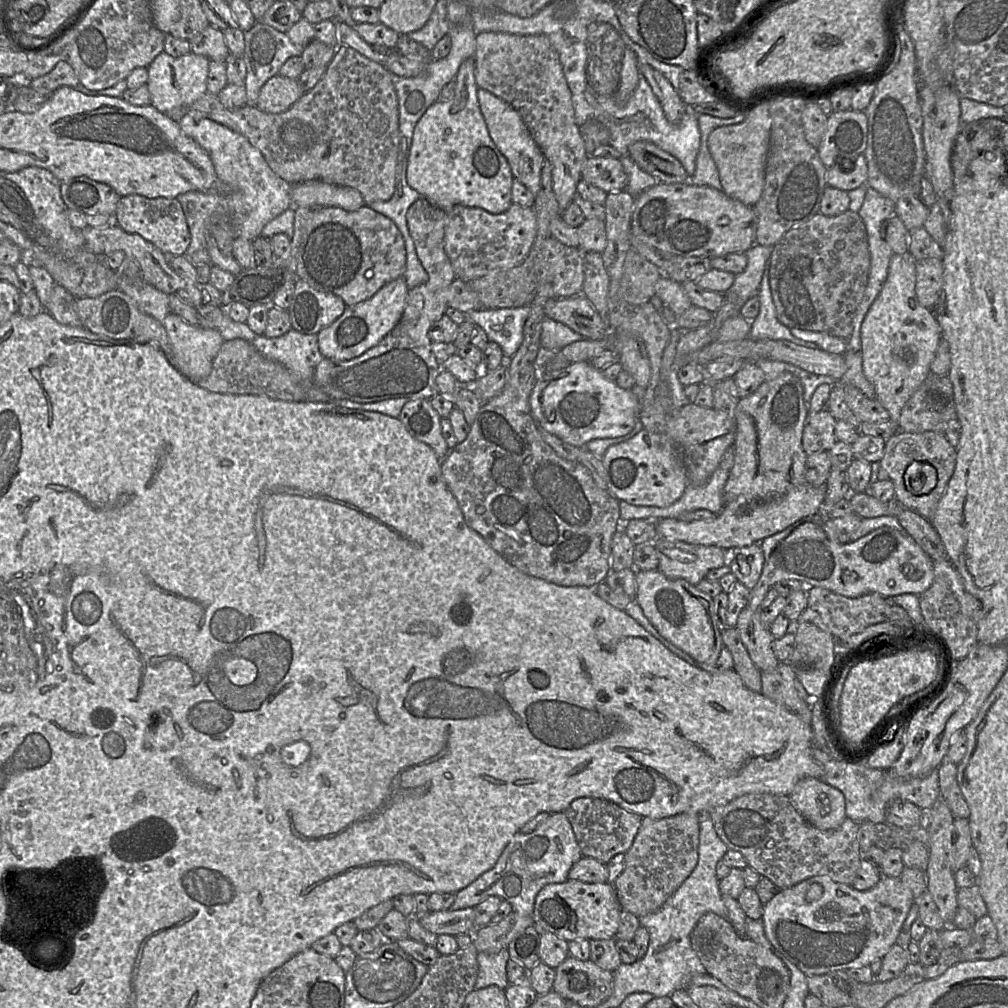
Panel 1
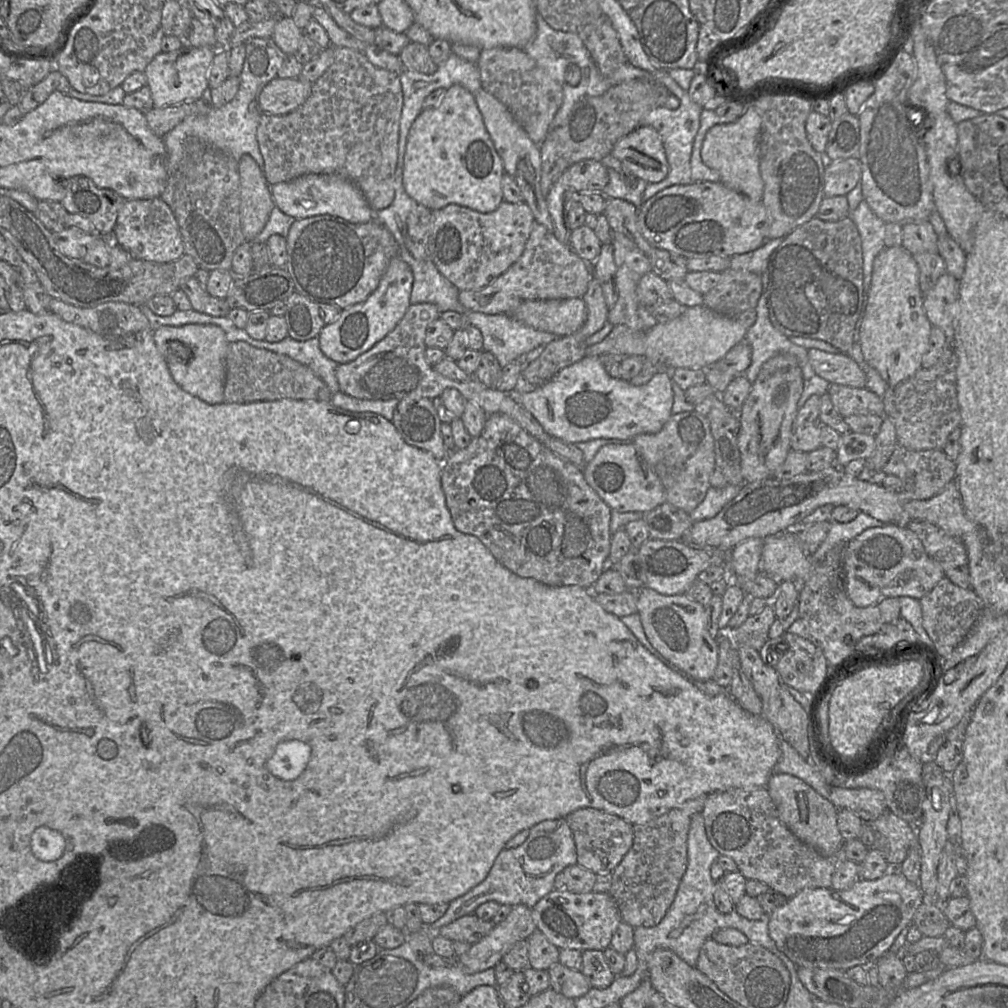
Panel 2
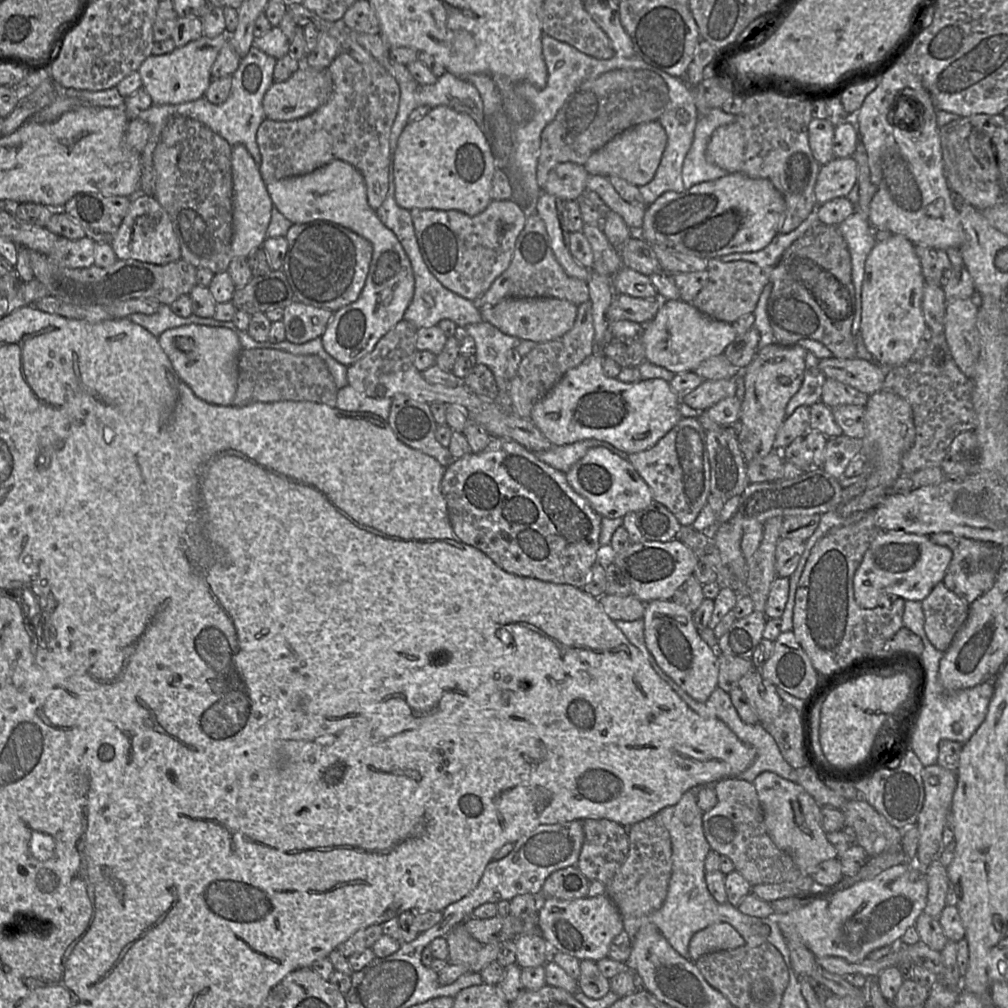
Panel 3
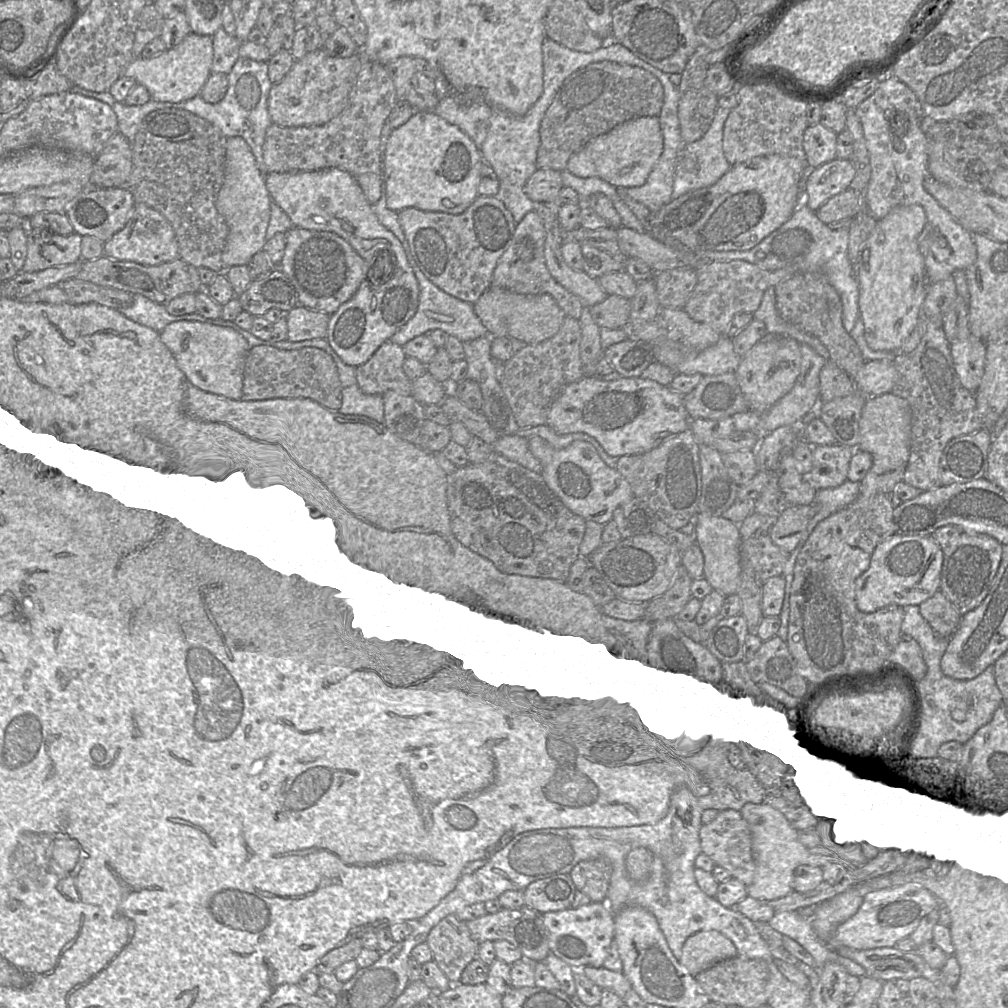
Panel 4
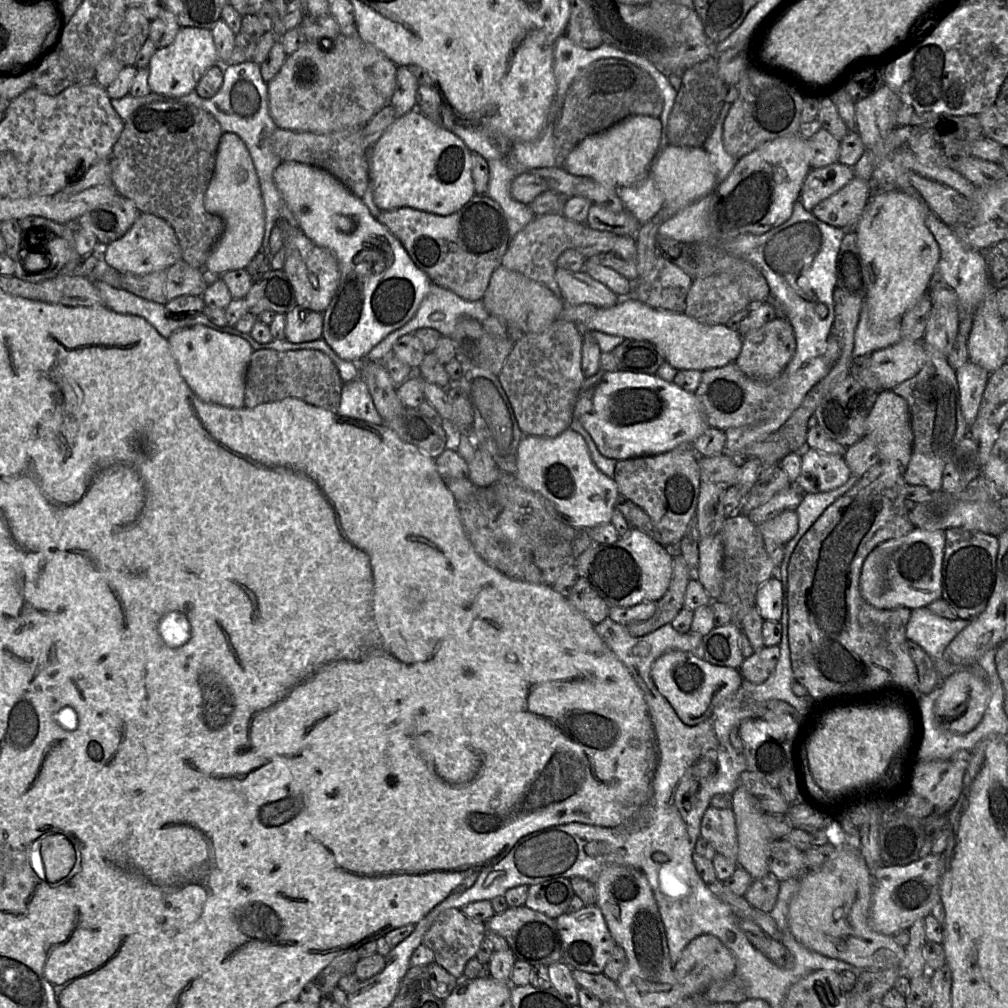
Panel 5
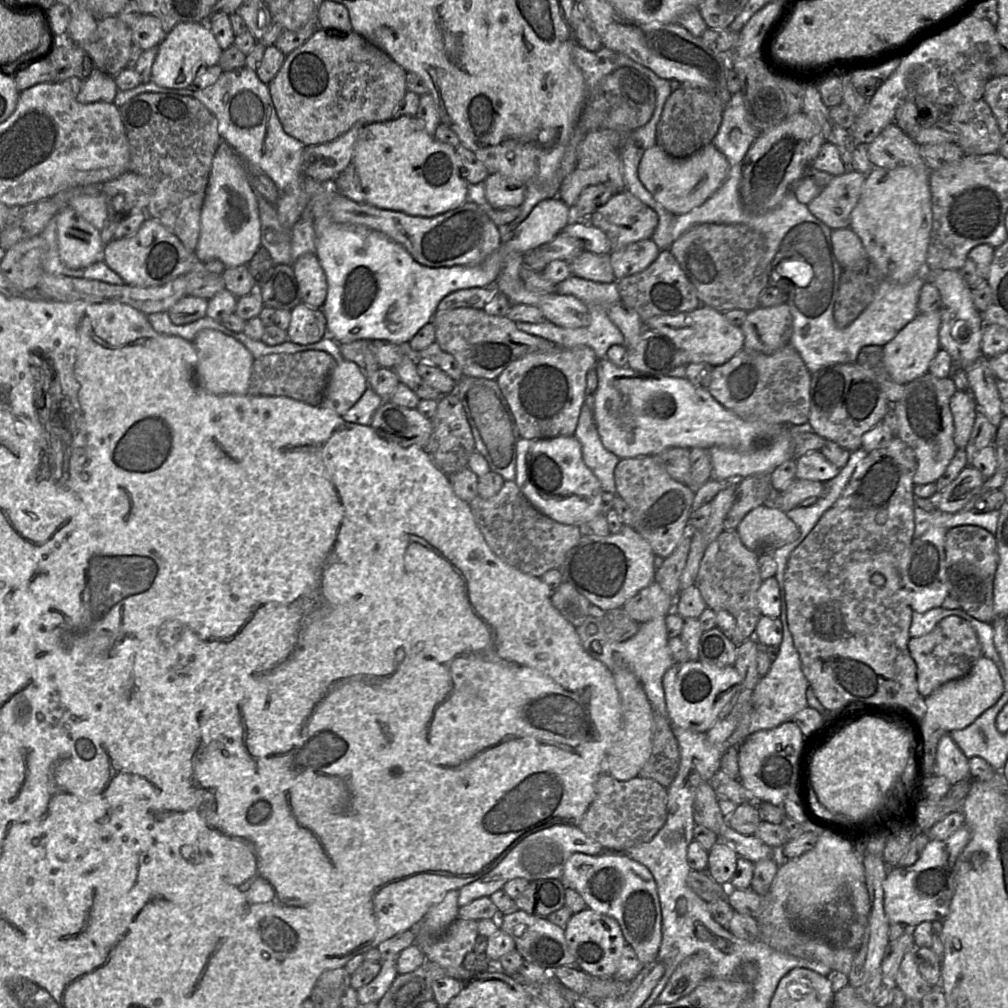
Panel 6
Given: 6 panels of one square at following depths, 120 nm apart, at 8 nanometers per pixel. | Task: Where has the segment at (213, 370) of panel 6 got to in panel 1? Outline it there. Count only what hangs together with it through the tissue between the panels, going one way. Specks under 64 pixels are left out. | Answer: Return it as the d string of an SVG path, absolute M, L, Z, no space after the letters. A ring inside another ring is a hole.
M172 312L161 323L170 340L170 361L176 369L194 382L207 378L224 342L220 332L191 325Z

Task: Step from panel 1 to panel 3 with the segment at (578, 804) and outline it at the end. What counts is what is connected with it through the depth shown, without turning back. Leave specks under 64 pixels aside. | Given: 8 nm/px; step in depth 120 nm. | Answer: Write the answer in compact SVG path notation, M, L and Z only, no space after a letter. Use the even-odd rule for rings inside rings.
M607 819L582 820L584 842L581 848L577 867L589 880L597 880L607 885L625 862L629 852L627 829Z

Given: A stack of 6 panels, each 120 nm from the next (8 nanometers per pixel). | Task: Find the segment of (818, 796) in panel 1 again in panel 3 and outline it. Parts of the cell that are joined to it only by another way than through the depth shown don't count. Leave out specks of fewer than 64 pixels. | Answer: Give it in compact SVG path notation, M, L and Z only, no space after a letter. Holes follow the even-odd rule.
M773 772L761 773L754 779L753 785L770 838L780 850L792 857L801 873L810 876L818 864L837 856L837 850L827 840L822 827L821 807L802 786Z

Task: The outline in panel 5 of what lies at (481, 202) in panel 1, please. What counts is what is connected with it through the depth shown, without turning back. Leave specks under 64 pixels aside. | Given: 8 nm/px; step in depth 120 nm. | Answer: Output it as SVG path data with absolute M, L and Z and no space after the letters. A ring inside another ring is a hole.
M414 109L399 116L368 152L369 179L375 205L381 211L409 207L440 216L461 209L476 194L472 179L472 151L452 131L437 126Z

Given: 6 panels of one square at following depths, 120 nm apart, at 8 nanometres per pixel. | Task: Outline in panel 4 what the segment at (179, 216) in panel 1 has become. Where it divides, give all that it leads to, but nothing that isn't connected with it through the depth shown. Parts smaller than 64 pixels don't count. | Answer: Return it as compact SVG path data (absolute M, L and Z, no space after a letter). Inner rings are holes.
M136 203L125 226L104 243L104 256L146 266L160 265L179 258L177 237L170 222L157 210Z

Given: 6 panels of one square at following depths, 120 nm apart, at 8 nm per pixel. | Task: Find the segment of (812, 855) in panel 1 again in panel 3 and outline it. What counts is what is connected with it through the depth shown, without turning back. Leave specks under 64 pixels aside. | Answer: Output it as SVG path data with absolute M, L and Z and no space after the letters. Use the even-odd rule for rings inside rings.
M724 778L714 784L716 805L703 813L704 836L712 850L727 856L734 864L734 870L751 885L790 883L809 896L823 894L832 888L817 887L811 876L804 875L792 857L780 850L770 838L763 810L753 782L739 778Z

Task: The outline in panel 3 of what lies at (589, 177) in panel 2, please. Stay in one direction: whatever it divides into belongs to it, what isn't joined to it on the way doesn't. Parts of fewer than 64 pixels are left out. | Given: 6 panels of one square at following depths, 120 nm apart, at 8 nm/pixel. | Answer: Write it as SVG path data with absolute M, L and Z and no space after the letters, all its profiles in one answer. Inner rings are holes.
M560 163L550 171L543 191L566 201L577 200L587 189L588 176L584 165Z

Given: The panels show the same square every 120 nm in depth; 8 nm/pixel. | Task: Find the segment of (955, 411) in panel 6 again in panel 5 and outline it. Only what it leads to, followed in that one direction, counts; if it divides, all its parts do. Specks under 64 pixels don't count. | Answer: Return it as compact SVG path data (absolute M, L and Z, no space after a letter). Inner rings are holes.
M971 361L955 370L958 382L960 404L969 427L974 423L985 390L989 372Z

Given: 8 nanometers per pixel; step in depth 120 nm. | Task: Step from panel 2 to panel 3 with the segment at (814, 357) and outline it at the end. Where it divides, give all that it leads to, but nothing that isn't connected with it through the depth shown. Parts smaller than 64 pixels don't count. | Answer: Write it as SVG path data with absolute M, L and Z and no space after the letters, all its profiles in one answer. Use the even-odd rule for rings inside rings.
M831 356L819 360L819 368L826 378L838 380L871 396L882 390L886 371L880 365L853 358Z

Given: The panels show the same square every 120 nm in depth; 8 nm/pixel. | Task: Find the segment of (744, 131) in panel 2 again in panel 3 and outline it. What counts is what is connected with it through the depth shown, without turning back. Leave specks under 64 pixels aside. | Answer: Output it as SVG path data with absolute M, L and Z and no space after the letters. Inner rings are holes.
M738 122L720 126L708 142L706 159L728 173L741 172L745 145L745 133Z

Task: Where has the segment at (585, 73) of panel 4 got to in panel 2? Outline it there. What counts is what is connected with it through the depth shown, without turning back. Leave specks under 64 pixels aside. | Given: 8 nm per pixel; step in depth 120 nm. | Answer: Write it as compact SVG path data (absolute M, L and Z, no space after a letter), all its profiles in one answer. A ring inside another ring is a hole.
M631 80L610 87L599 96L579 99L568 118L559 127L551 127L544 141L539 144L541 152L541 192L546 197L558 177L572 164L582 160L601 161L608 156L616 142L642 125L642 119L657 107L675 109L679 100L669 95L662 83L649 84L647 80Z

